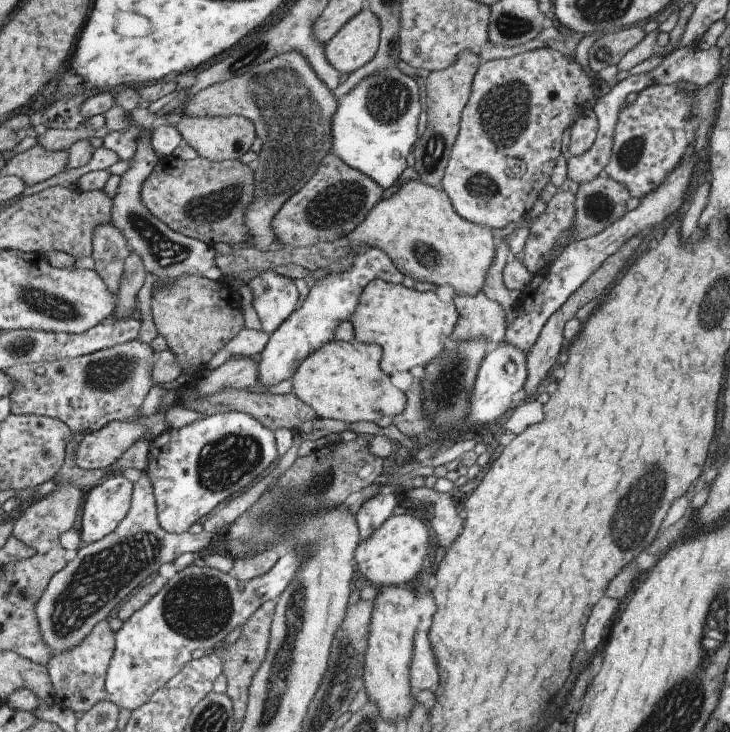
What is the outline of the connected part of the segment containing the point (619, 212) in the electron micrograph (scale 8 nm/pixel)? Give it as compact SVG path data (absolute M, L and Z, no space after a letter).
M604 171L594 180L579 184L576 204L574 204L576 206L576 216L574 216L576 224L574 224L574 230L572 230L572 236L568 238L568 242L570 240L579 241L600 234L608 226L612 226L614 222L620 220L627 213L626 204L630 198L629 190L622 183L610 178Z

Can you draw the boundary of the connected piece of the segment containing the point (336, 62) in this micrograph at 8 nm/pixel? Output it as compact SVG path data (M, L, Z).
M365 5L324 44L328 64L343 77L368 64L378 50L381 30L378 18Z

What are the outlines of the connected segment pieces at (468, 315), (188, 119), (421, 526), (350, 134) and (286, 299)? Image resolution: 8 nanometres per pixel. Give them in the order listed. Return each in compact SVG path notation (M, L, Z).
M478 290L476 296L454 294L454 304L458 322L451 332L451 340L486 338L494 347L505 338L506 314L500 303L492 300L484 290Z
M232 115L227 117L215 116L184 116L175 126L180 132L185 144L197 151L200 157L214 162L225 160L238 160L246 152L250 151L257 134L251 120L245 116Z
M396 514L375 531L374 535L364 543L360 542L354 559L359 572L368 583L379 588L410 585L424 566L430 546L430 530L428 526L414 514Z
M386 68L358 82L344 98L337 101L338 108L334 110L334 116L330 120L332 153L348 166L372 178L382 188L390 188L408 168L406 156L410 154L418 140L418 120L422 114L422 104L420 104L420 90L416 80L403 74L397 68L392 68L392 70Z
M258 270L255 276L248 284L252 290L252 304L254 310L262 322L262 330L271 335L284 322L298 306L300 292L294 283L294 278L280 275L275 270Z

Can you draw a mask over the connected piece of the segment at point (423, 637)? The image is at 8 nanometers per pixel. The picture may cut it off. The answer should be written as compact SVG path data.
M417 632L411 663L412 692L434 688L438 684L438 662L429 640L429 632Z

